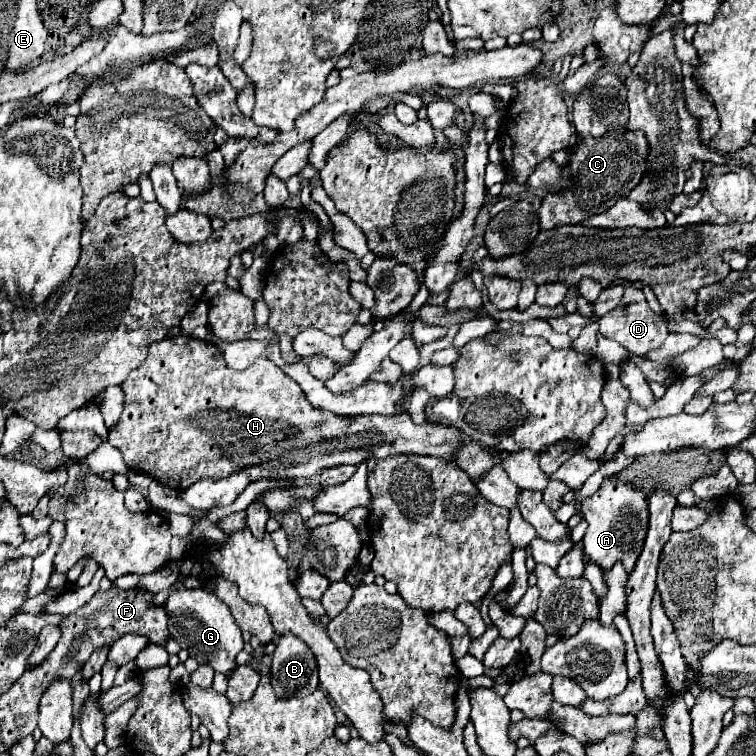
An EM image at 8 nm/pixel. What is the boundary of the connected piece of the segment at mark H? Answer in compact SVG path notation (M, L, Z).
M178 335L178 337L168 337L162 341L156 341L150 345L148 349L148 357L146 361L140 365L140 369L134 369L128 379L120 385L126 401L124 401L124 411L118 419L118 423L110 429L110 445L116 447L126 465L132 471L138 473L146 473L148 477L152 477L154 481L158 481L164 487L172 487L172 489L186 489L188 485L200 481L200 479L224 479L230 477L232 473L244 473L248 477L252 477L252 481L260 481L260 479L306 479L312 477L314 473L322 471L324 467L332 467L338 463L350 463L350 465L358 465L360 461L366 463L376 463L378 459L386 459L398 453L418 453L418 455L434 455L434 457L442 457L446 461L452 459L454 451L460 447L460 443L456 441L456 437L460 435L458 429L452 427L444 427L444 425L416 425L410 417L410 413L398 413L398 415L372 415L372 417L354 417L352 421L340 421L340 417L332 417L332 413L320 413L320 409L312 409L312 405L308 405L308 399L304 397L302 389L296 385L296 381L292 381L280 367L276 367L274 363L270 363L264 357L258 357L248 369L238 371L226 365L224 355L220 353L220 349L212 343L212 341L200 341L192 335Z

